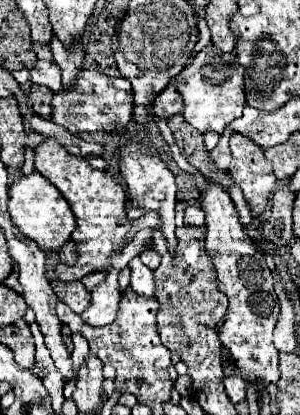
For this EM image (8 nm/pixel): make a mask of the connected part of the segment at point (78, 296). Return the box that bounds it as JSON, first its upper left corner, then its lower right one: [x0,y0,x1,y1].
[71,281,91,313]

